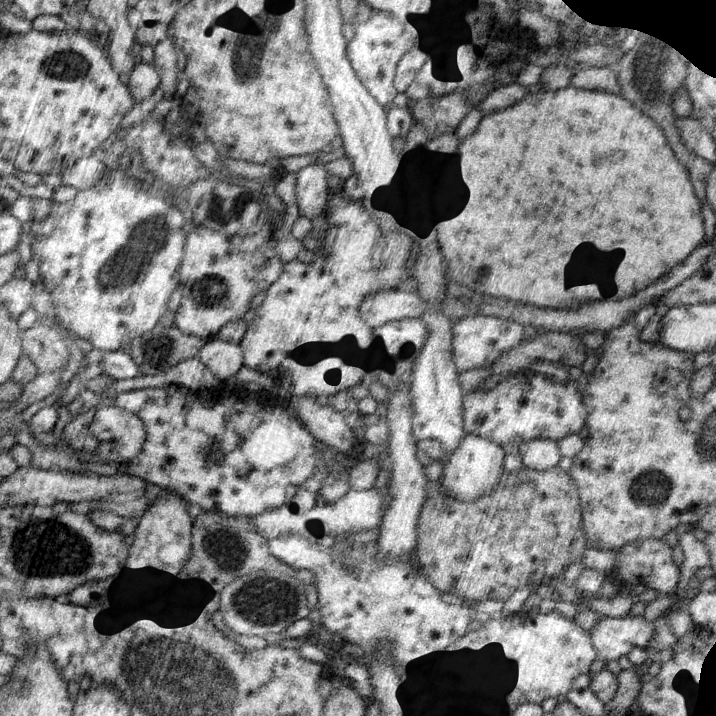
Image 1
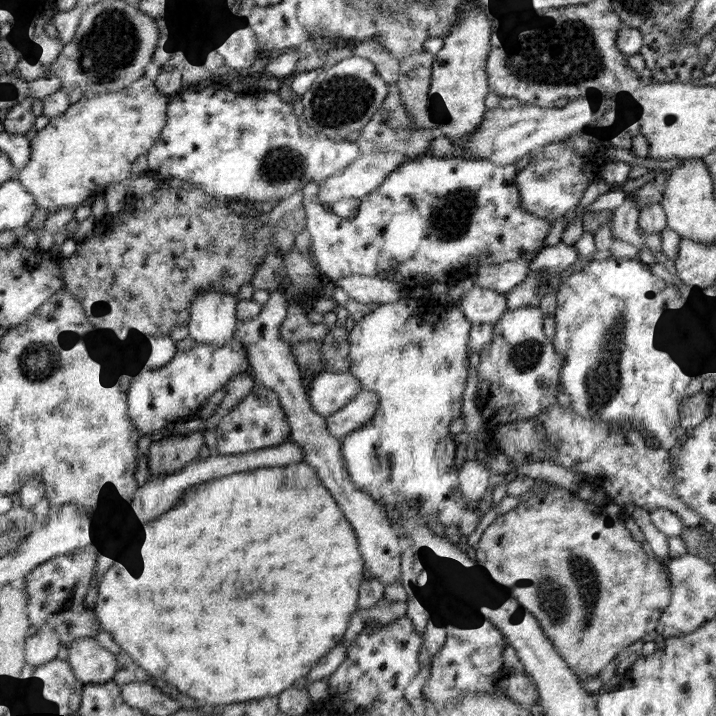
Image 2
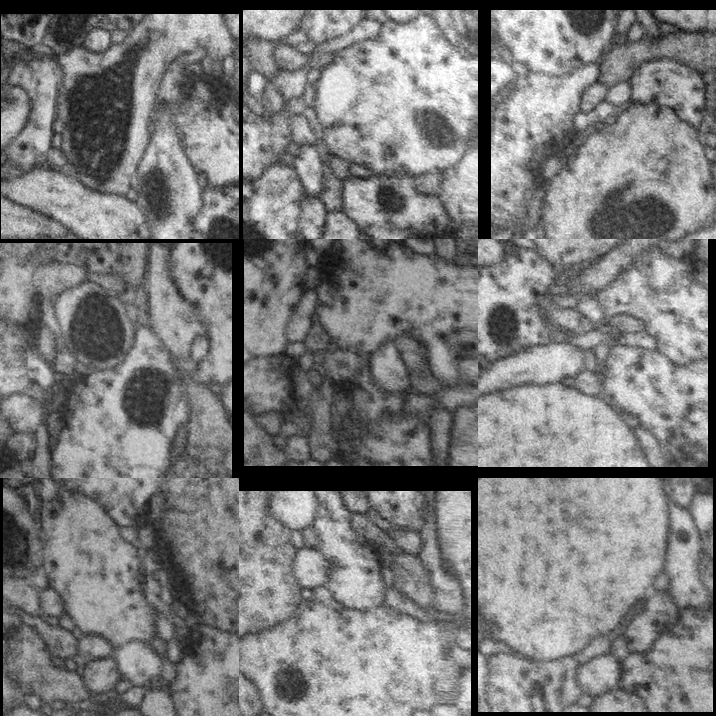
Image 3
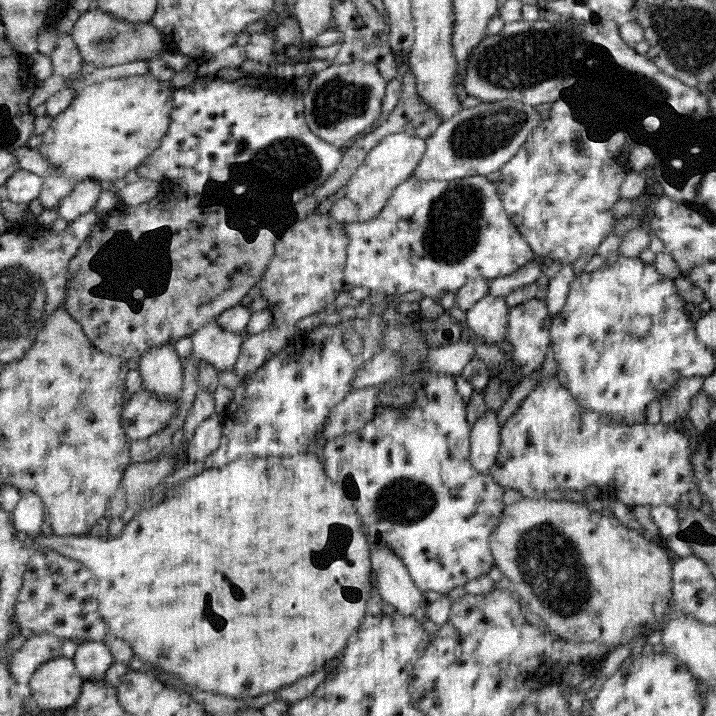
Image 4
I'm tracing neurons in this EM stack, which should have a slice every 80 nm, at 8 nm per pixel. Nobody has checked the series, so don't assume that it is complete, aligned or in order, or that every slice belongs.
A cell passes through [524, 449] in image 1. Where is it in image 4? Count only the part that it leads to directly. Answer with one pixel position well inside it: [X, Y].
[161, 369]

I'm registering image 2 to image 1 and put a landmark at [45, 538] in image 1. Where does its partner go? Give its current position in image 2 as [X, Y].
[567, 64]

